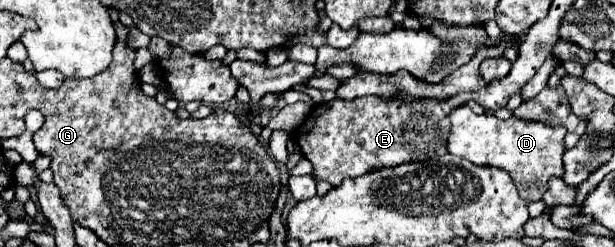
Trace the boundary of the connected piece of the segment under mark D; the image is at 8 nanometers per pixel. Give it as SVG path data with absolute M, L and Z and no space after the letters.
M460 105L448 115L452 127L448 135L448 153L468 159L474 165L488 165L506 169L526 201L538 201L548 191L550 177L562 177L564 173L564 135L562 127L548 127L544 123L522 121L510 117L506 121L494 115L476 115L468 105Z

